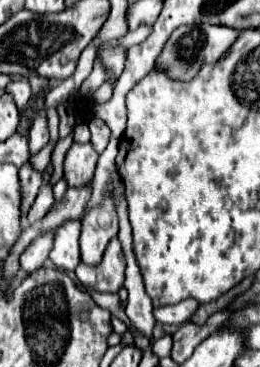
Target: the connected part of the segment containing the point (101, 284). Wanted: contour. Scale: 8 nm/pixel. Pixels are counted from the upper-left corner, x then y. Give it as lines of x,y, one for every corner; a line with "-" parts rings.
111,239
99,265
79,263
75,275
85,289
99,293
119,293
125,281
125,255
119,239

